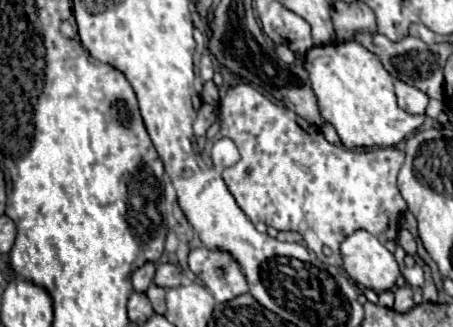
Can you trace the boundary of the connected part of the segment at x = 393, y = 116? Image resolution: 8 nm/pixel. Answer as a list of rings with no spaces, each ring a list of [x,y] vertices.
[[[356,42],[312,46],[304,56],[304,68],[308,70],[322,118],[334,124],[346,148],[396,146],[424,124],[424,116],[412,116],[398,108],[394,78],[372,52]]]

